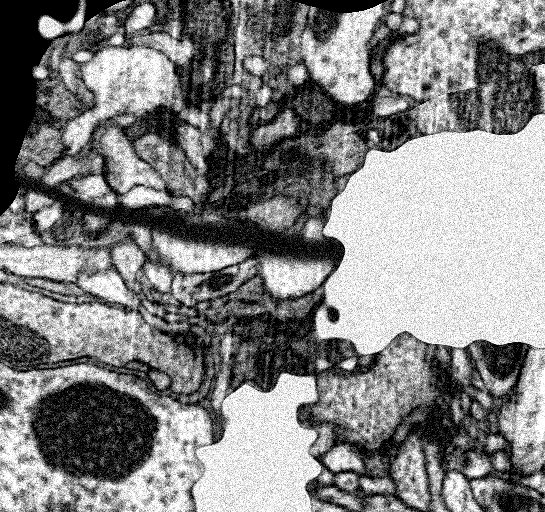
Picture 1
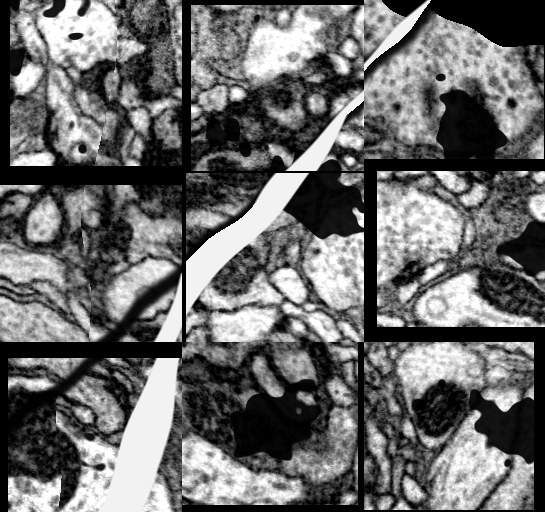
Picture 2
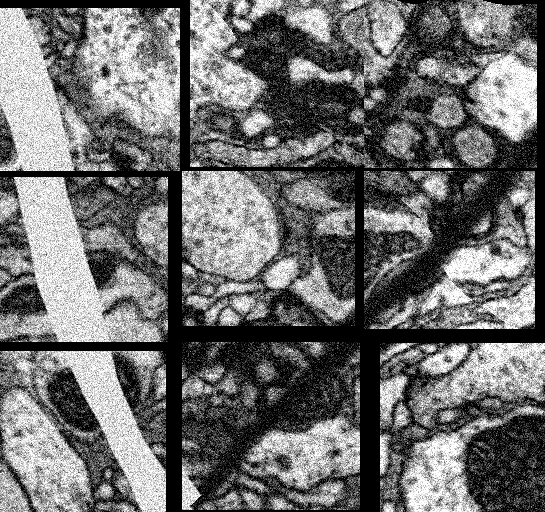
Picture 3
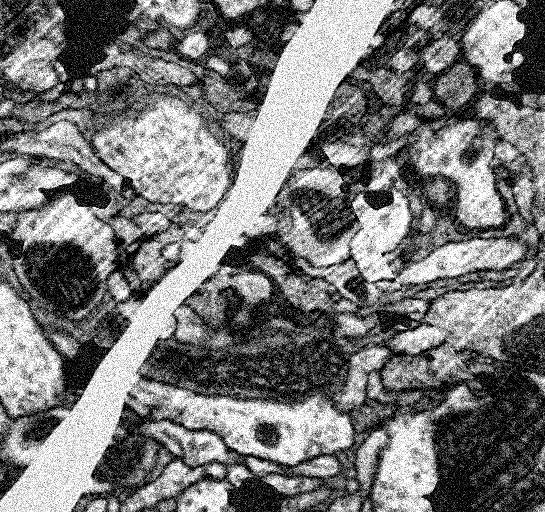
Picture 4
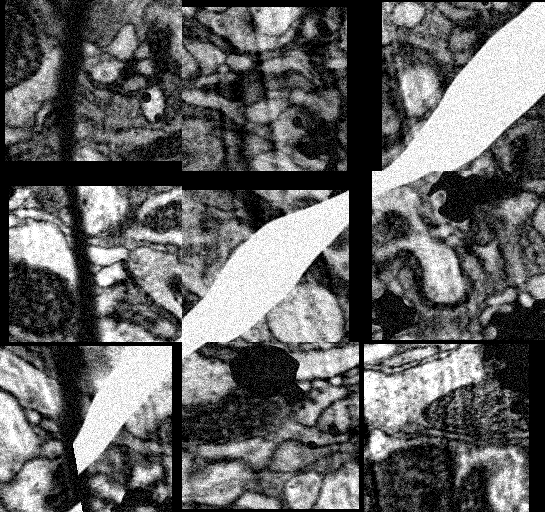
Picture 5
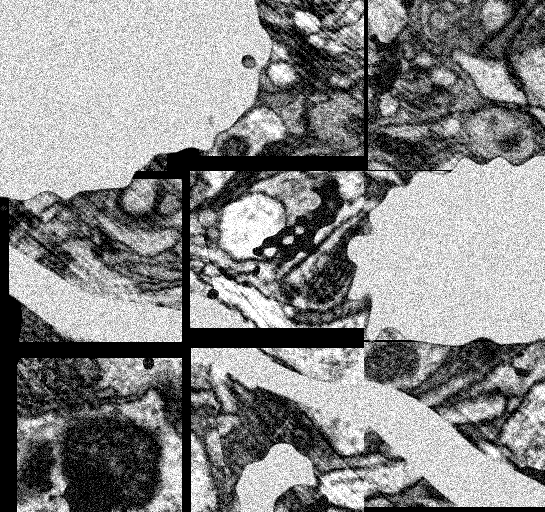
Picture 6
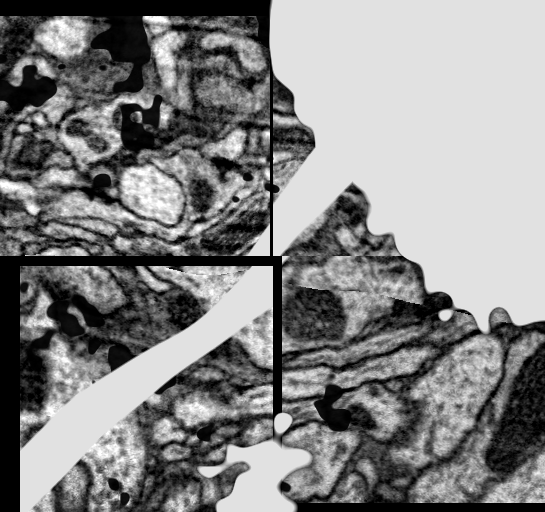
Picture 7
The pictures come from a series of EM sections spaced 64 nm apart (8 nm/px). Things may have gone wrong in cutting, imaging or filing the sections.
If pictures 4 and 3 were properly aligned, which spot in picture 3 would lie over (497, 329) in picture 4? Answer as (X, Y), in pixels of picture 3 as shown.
(534, 375)

